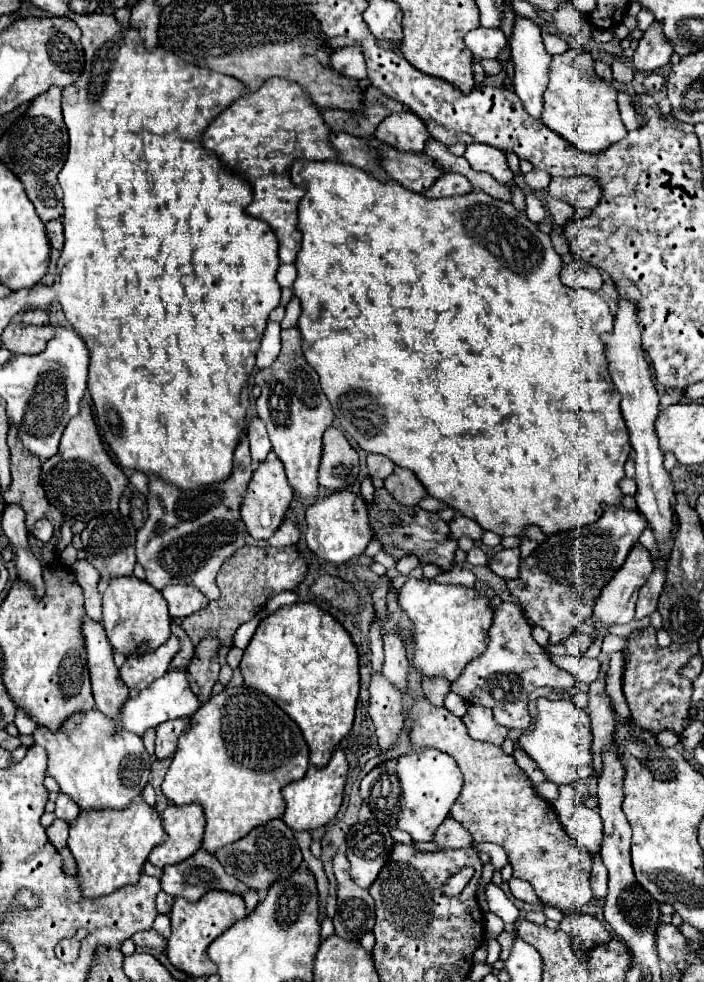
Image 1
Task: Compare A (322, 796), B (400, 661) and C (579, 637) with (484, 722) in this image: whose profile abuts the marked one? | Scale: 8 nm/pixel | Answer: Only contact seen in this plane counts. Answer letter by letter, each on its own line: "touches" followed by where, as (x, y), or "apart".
A: apart
B: apart
C: apart

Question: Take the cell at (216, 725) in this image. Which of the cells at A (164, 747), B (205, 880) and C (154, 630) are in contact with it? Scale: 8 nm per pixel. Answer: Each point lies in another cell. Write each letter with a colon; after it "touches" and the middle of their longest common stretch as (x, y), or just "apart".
A: touches (180, 736)
B: touches (207, 851)
C: apart

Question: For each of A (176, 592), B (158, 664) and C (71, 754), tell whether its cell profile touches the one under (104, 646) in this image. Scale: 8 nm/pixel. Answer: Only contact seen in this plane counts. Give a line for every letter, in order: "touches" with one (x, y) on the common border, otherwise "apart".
A: apart
B: touches (122, 680)
C: touches (104, 714)

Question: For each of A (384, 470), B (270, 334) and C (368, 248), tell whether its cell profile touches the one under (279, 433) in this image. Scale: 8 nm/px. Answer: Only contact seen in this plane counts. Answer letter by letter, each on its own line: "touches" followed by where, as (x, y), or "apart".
A: apart
B: touches (278, 352)
C: touches (316, 373)

